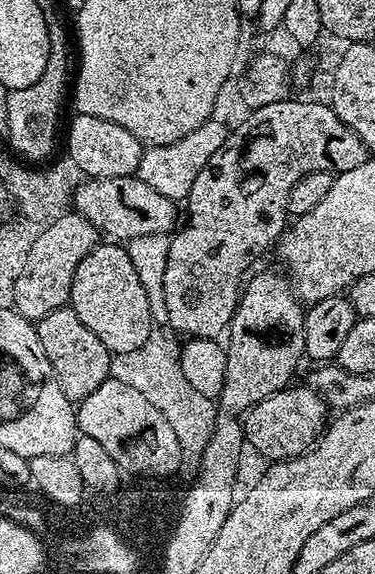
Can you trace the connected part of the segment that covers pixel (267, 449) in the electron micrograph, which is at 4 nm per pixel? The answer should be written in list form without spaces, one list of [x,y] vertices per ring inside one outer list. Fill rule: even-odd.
[[[292,384],[258,402],[243,415],[241,421],[243,436],[250,449],[252,446],[257,453],[264,454],[267,460],[296,458],[298,454],[307,453],[319,441],[329,422],[329,407],[310,385]]]

